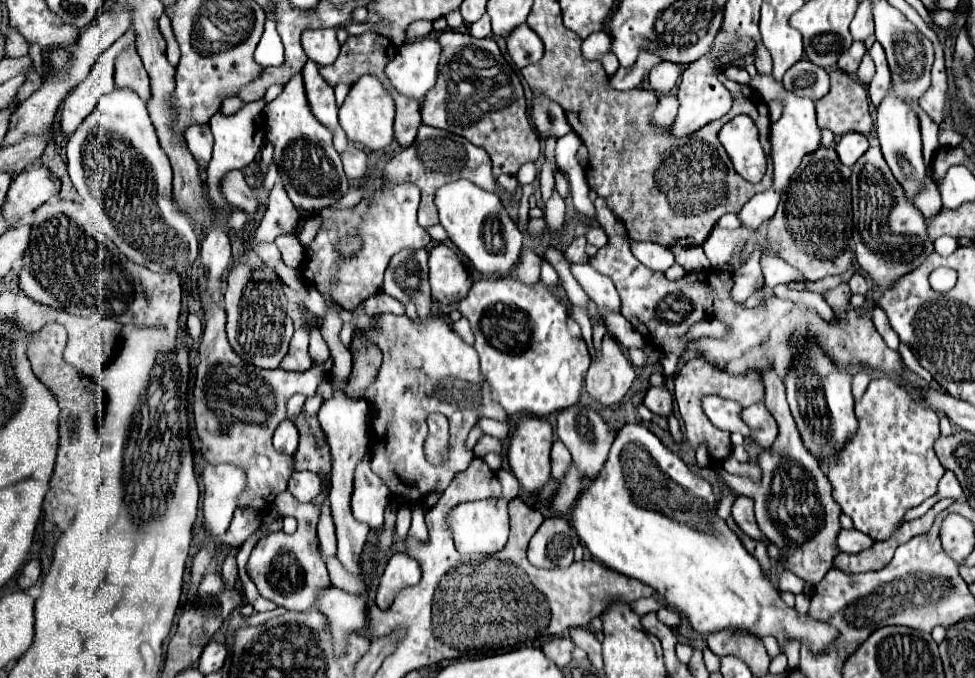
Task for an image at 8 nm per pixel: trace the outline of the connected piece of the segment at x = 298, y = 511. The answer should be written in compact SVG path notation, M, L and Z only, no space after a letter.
M288 491L280 493L276 497L274 505L276 505L276 511L280 515L296 517L298 529L292 535L278 531L278 533L272 533L272 535L260 539L250 553L250 559L246 563L246 573L254 581L254 585L258 587L262 597L270 599L272 603L276 603L284 609L306 611L306 609L314 607L316 597L318 597L316 593L322 587L330 585L326 563L320 557L318 537L316 537L316 523L318 523L320 507L312 505L312 503L304 505L304 503L296 501L292 497L292 493L288 493Z

